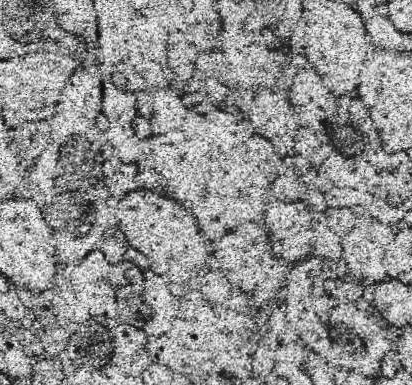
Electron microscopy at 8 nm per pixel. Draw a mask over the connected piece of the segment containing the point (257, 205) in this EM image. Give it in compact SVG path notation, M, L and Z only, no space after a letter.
M204 101L196 107L188 109L188 119L182 127L160 135L160 137L150 137L146 141L142 141L142 161L146 163L146 167L150 171L156 171L168 185L168 189L172 191L174 199L190 213L194 213L194 217L200 223L202 233L206 235L208 241L216 243L220 241L228 231L240 227L242 223L248 221L258 221L268 197L268 187L270 181L278 175L286 175L292 181L296 179L292 171L288 171L282 163L282 159L274 153L274 145L254 133L254 129L248 125L246 115L232 107L226 105L222 101Z

